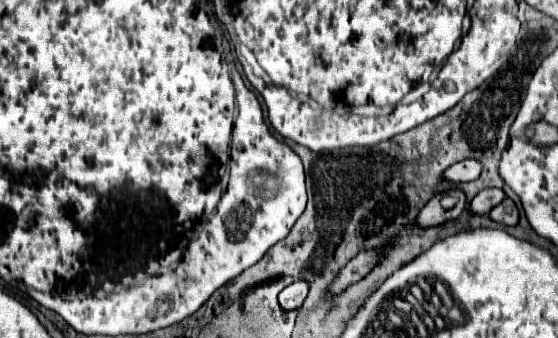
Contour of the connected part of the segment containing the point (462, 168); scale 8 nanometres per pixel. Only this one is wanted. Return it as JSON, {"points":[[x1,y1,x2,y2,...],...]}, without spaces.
{"points":[[467,158,467,160,457,162,455,166,451,166,451,168,445,172,445,180,449,180,449,182,469,182,469,180,479,178,481,168,483,168,483,166,479,166,479,162]]}

